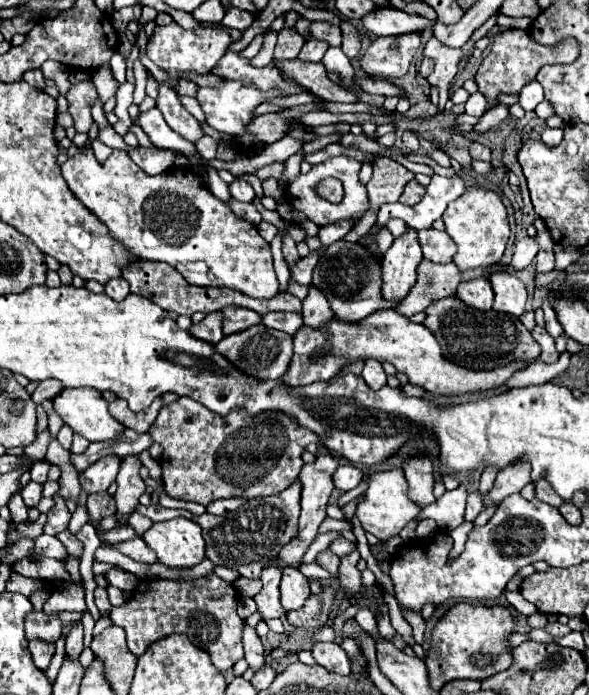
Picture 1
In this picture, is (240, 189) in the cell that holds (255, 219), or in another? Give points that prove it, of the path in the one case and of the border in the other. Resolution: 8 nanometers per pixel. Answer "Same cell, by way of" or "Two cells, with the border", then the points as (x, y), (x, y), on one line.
Two cells, with the border (231, 198), (234, 198), (235, 200), (245, 203), (252, 201)

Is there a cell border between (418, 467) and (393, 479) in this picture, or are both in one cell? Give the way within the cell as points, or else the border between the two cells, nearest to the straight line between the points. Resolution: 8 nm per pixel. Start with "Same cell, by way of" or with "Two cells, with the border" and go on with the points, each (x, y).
Two cells, with the border (402, 469), (404, 470), (404, 475), (408, 482), (408, 497), (412, 500), (412, 503), (415, 503), (416, 507), (419, 507), (420, 509)

